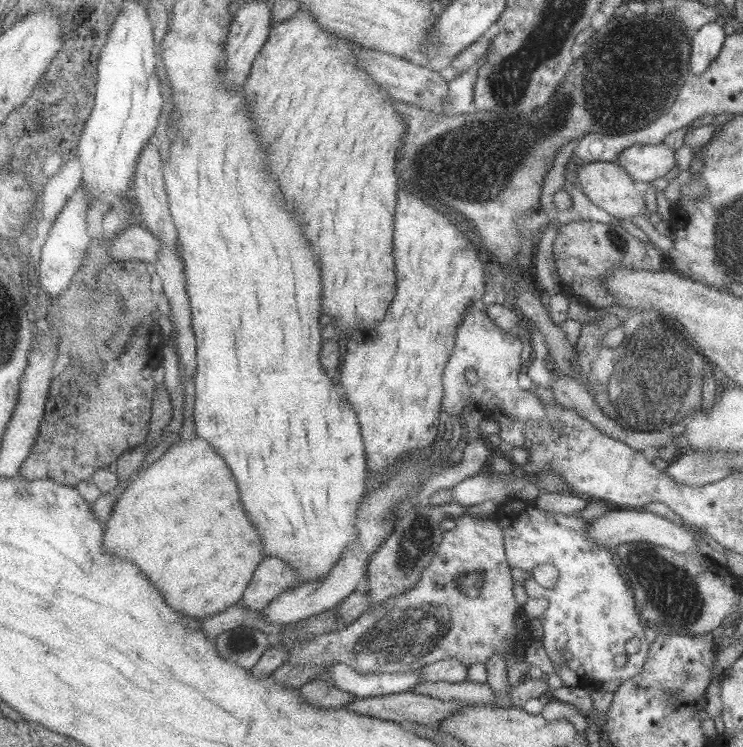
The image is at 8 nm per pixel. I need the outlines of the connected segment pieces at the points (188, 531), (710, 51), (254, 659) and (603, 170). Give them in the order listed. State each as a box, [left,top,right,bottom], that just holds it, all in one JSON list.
[[104,436,267,619],[689,22,726,75],[216,625,271,668],[576,162,643,220]]

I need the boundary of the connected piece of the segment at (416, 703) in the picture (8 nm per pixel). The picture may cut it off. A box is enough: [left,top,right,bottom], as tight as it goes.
[344,692,465,727]

